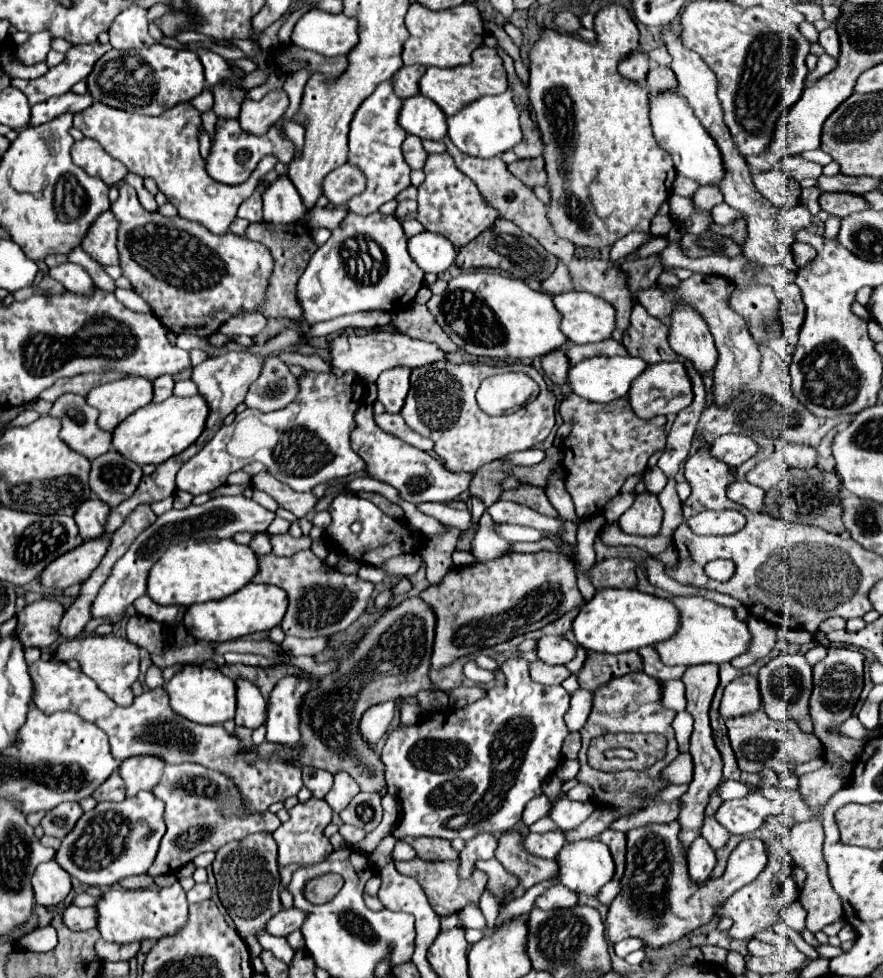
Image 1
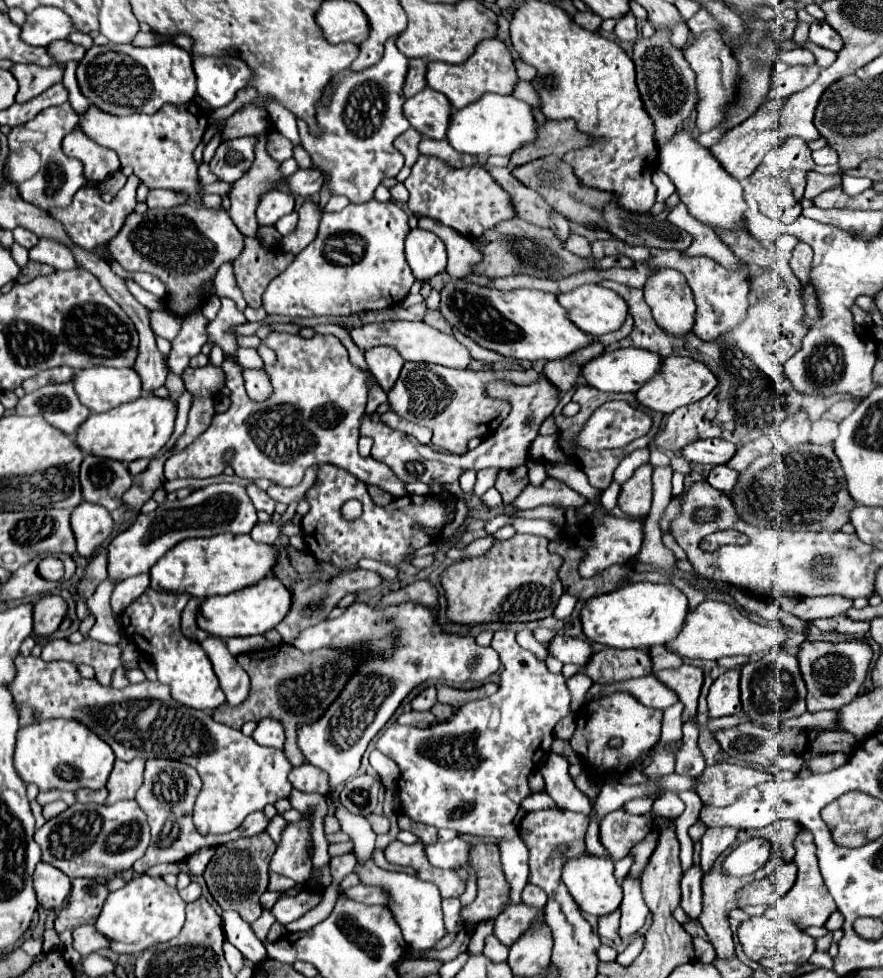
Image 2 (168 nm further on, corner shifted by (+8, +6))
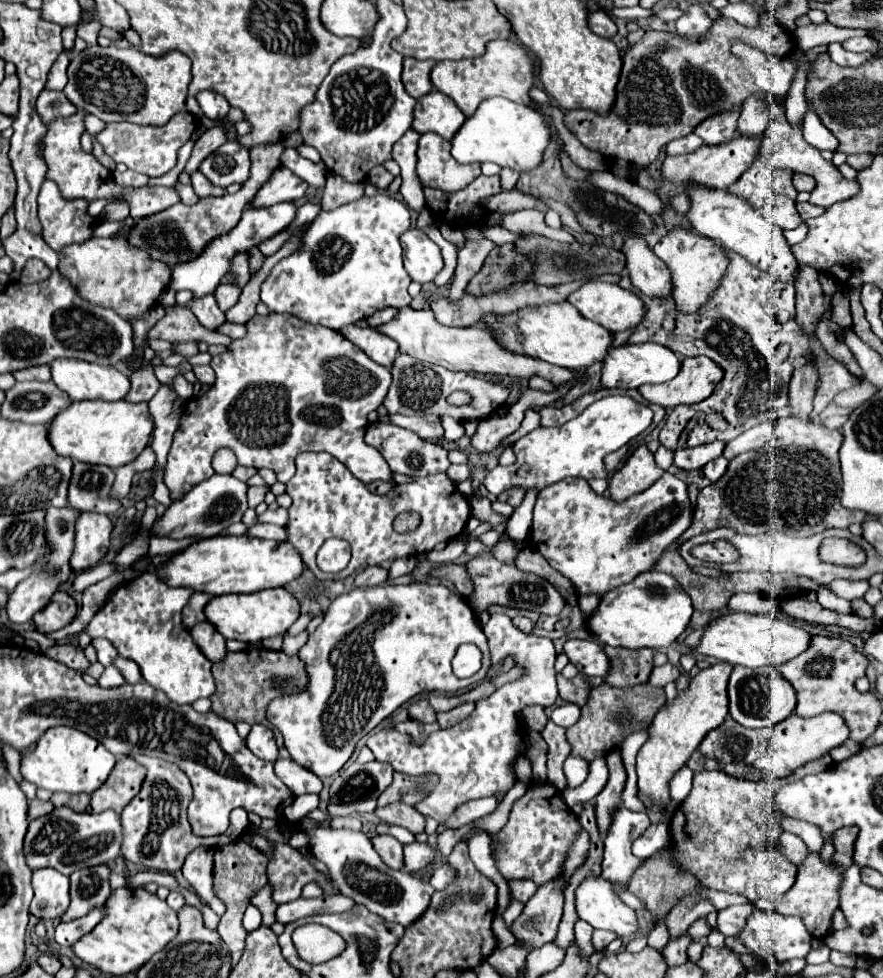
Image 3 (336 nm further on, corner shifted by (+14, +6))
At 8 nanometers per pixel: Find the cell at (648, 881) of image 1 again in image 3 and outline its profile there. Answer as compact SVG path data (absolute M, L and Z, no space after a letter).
M594 930L592 934L592 946L594 946L594 952L604 952L604 948L614 940L616 936L606 932L606 930Z

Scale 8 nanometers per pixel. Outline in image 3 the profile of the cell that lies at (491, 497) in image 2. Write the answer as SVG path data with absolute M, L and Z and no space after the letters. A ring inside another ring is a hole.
M608 396L590 404L580 416L558 428L540 428L516 440L513 450L517 460L512 466L496 466L488 472L484 486L494 496L510 490L542 490L568 476L576 478L606 478L604 456L624 446L630 438L644 432L652 422L652 410L628 396ZM548 430L548 434L546 434Z

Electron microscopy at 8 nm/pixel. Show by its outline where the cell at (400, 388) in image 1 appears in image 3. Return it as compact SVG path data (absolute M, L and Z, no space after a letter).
M356 324L342 326L340 332L350 342L354 342L360 350L364 350L370 358L374 358L374 362L382 362L382 366L386 366L386 368L392 366L392 362L398 354L398 344L392 338L388 338L386 334L380 334L372 326L362 328Z

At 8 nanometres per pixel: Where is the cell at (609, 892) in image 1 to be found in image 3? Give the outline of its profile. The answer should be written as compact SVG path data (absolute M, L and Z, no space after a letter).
M652 824L640 838L632 844L632 854L636 858L650 858L660 848L668 846L670 842L670 830L666 824Z

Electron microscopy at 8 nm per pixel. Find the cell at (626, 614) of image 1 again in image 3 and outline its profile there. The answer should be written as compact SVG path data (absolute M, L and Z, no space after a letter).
M658 570L642 572L634 582L620 586L600 600L596 612L590 616L588 626L608 646L620 648L664 648L670 646L688 626L692 618L692 600L678 586L676 578Z

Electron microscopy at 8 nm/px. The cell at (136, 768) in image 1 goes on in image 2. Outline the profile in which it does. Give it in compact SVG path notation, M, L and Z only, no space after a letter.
M134 758L130 762L114 762L114 770L108 778L108 800L106 804L118 802L118 800L128 800L136 796L136 790L140 788L142 782L142 774L144 774L144 760L142 758Z

